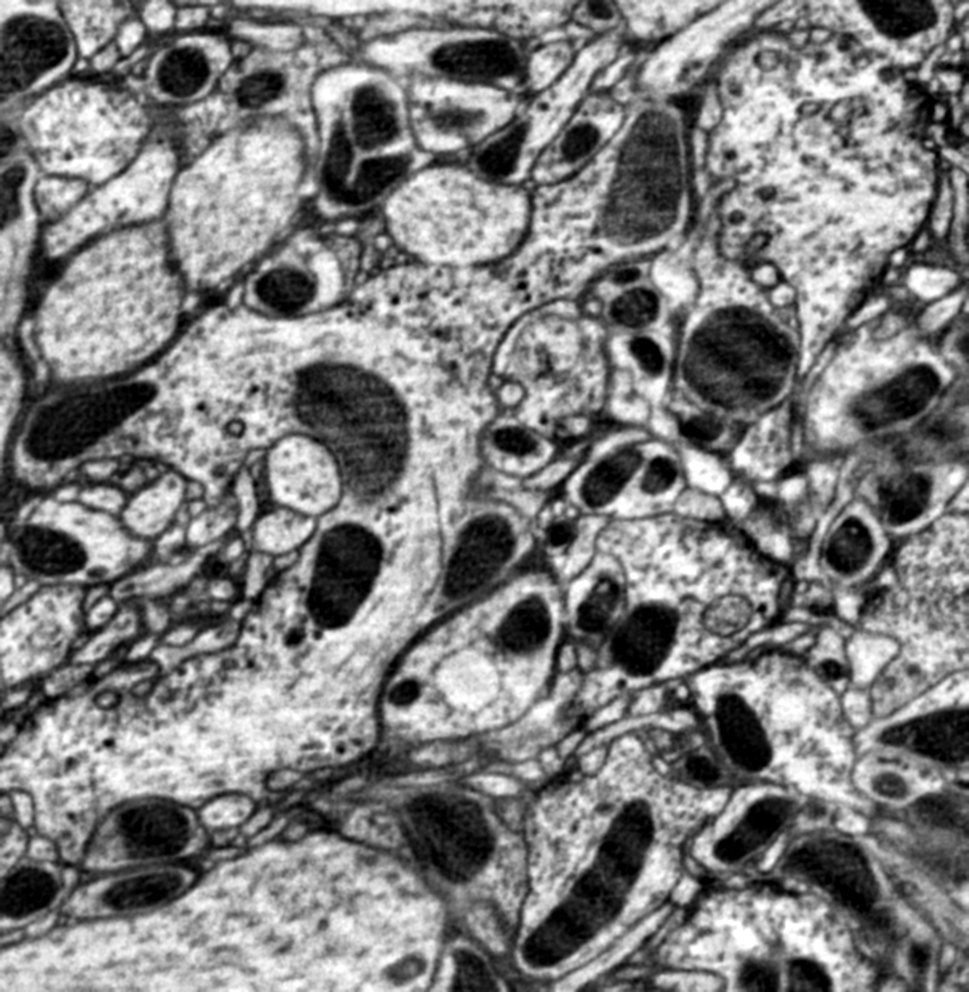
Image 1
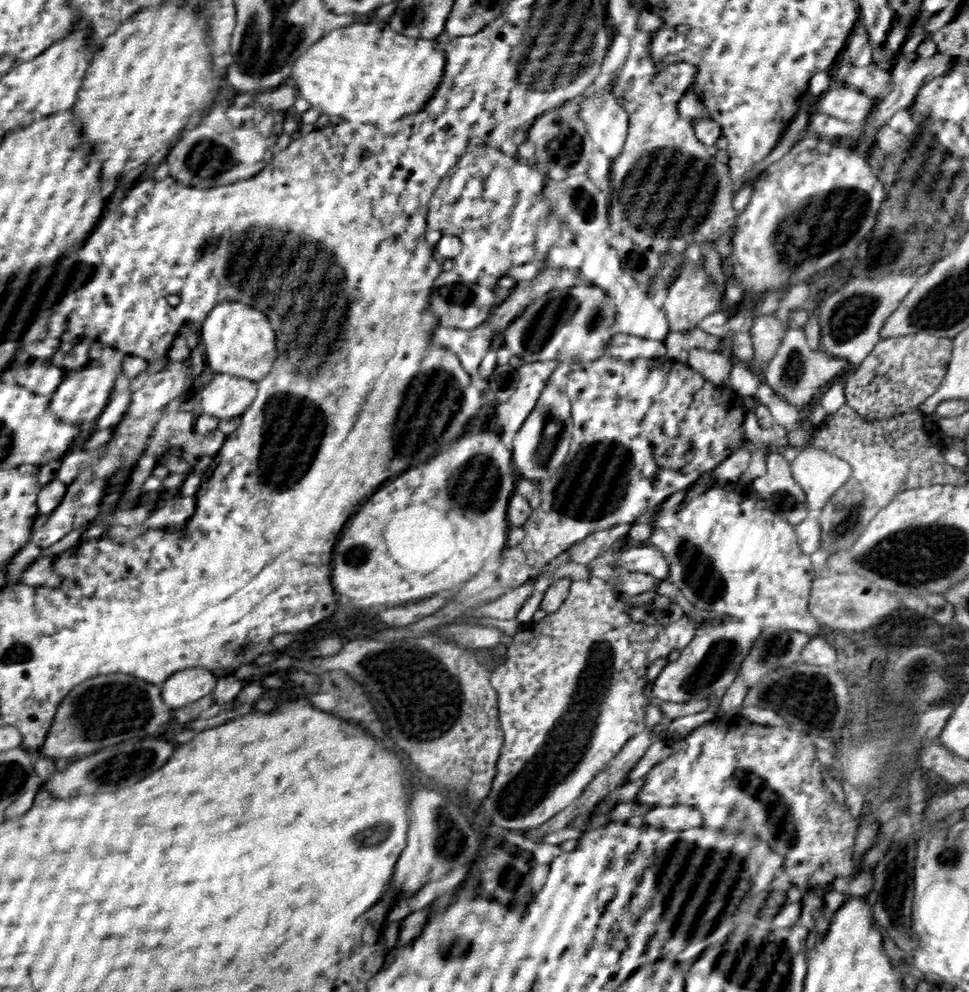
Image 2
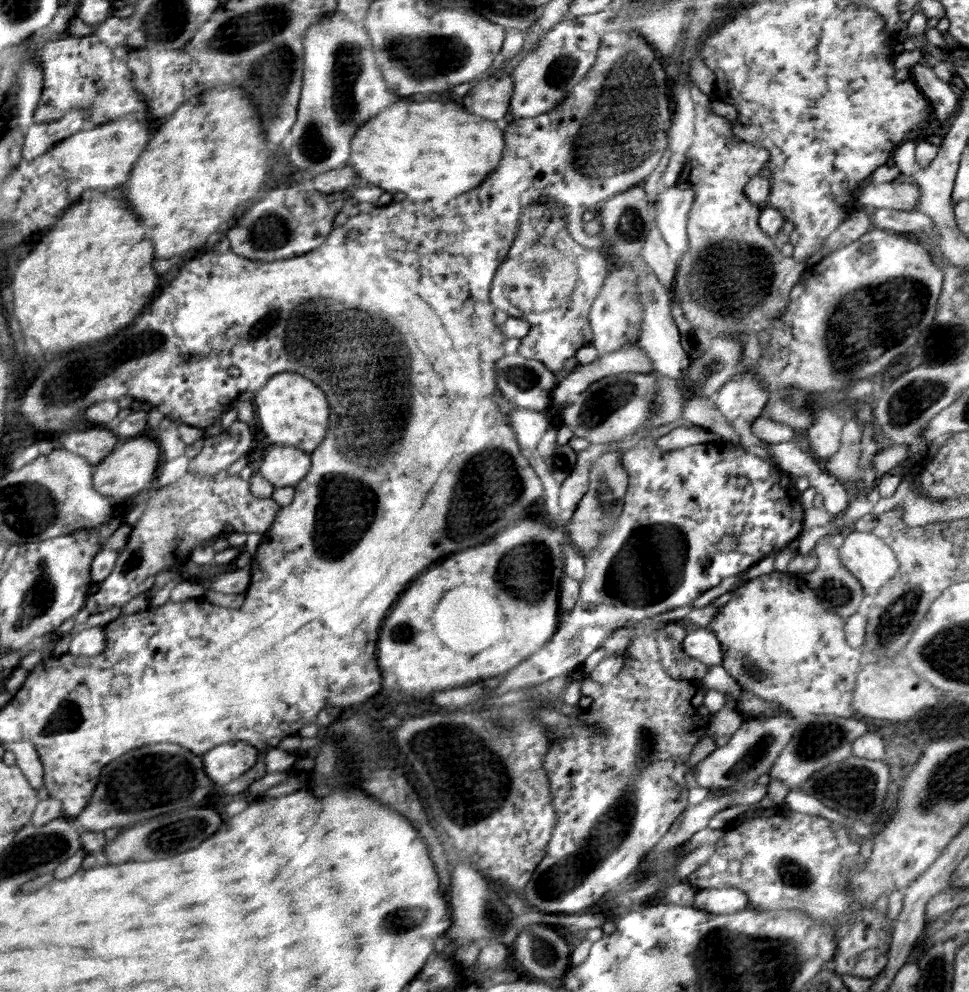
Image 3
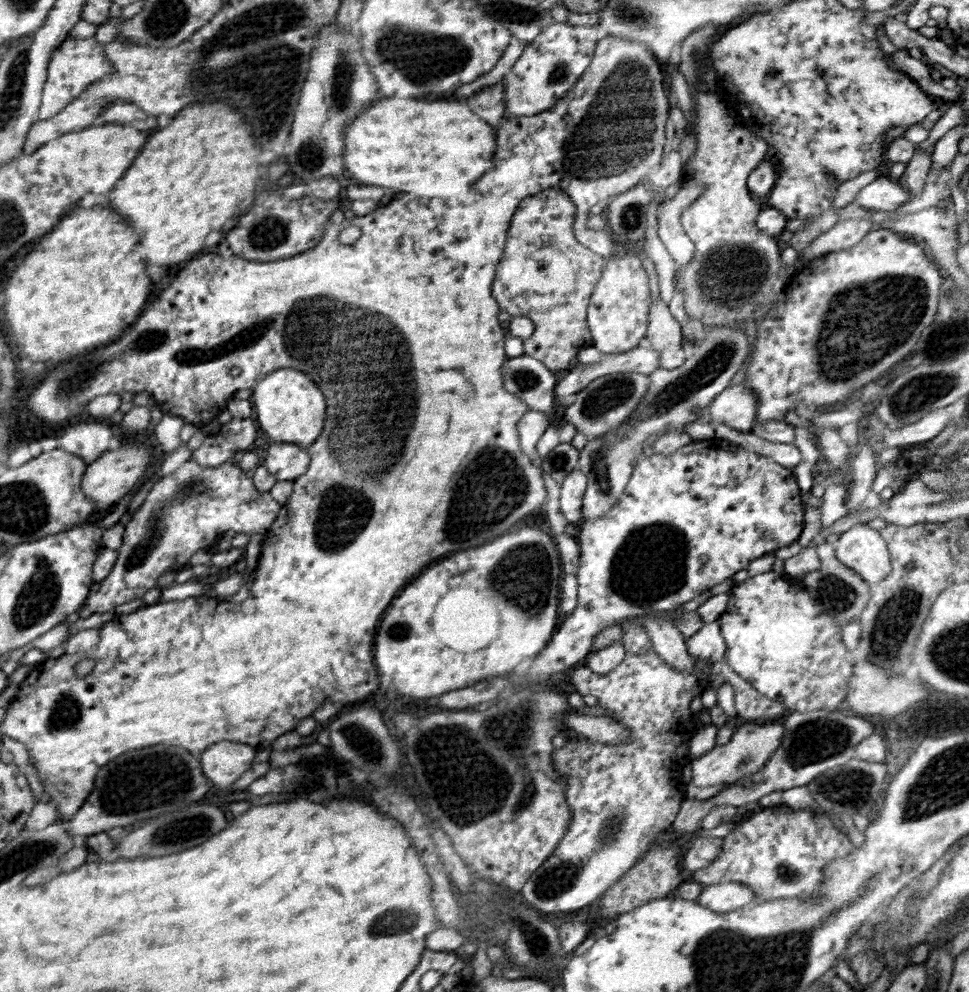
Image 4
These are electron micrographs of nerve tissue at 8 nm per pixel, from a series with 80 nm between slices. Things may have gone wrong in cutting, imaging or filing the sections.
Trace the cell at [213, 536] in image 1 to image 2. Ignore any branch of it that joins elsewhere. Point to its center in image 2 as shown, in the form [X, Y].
[162, 386]

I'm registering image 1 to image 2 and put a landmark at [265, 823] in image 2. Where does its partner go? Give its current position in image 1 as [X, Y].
[290, 955]

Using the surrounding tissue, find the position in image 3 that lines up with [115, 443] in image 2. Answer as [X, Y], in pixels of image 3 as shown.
[169, 514]

